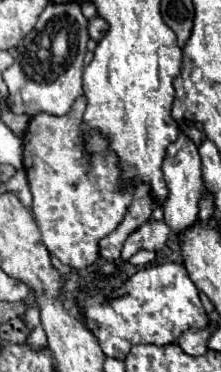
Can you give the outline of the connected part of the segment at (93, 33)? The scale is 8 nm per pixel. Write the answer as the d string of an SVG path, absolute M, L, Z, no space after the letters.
M99 16L89 18L89 36L91 36L95 42L101 40L101 36L105 34L105 30L107 30L107 22L105 22L103 18L99 18Z

